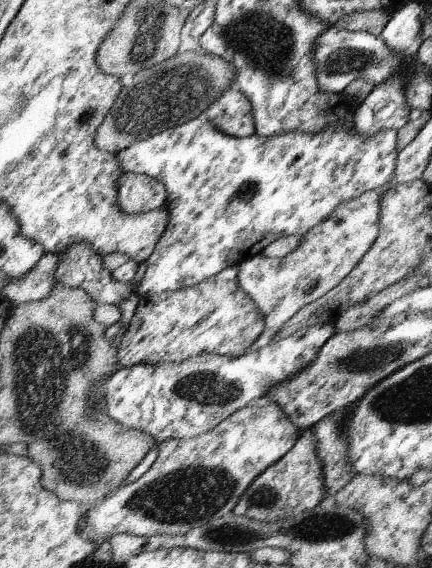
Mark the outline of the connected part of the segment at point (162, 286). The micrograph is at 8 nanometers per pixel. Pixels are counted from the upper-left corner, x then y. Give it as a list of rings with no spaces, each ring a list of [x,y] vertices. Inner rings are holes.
[[[355,104],[351,109],[344,112],[344,118],[337,121],[332,127],[324,126],[319,132],[312,135],[305,131],[291,131],[280,132],[280,134],[262,137],[253,133],[246,137],[234,137],[226,135],[224,132],[218,131],[207,119],[206,116],[201,114],[194,119],[187,122],[176,124],[173,128],[157,131],[151,136],[132,140],[125,148],[118,150],[113,156],[121,172],[137,173],[140,175],[147,175],[159,183],[163,183],[166,188],[166,202],[165,208],[169,213],[168,224],[164,233],[159,237],[155,243],[154,249],[151,254],[145,259],[145,272],[144,277],[136,288],[136,294],[141,297],[154,296],[163,291],[174,291],[185,287],[193,286],[220,270],[227,268],[227,266],[237,265],[241,261],[247,260],[249,257],[259,254],[267,244],[279,239],[282,236],[303,236],[312,226],[319,224],[325,220],[329,213],[337,208],[338,205],[343,204],[345,201],[353,200],[360,194],[367,191],[372,191],[381,185],[384,185],[390,178],[394,169],[394,160],[396,157],[396,130],[387,129],[379,131],[374,135],[362,139],[360,134],[353,126],[353,116]]]

